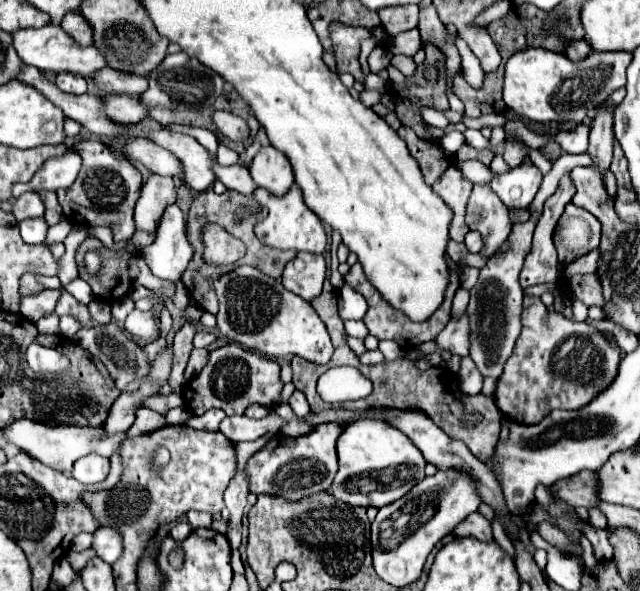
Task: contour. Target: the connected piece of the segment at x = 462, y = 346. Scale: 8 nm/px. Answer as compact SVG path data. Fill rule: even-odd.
M466 314L458 320L450 320L446 324L446 328L436 336L436 344L440 350L448 350L450 354L456 356L468 356L468 346L470 346L470 338L468 338L470 330L468 330L468 318Z

